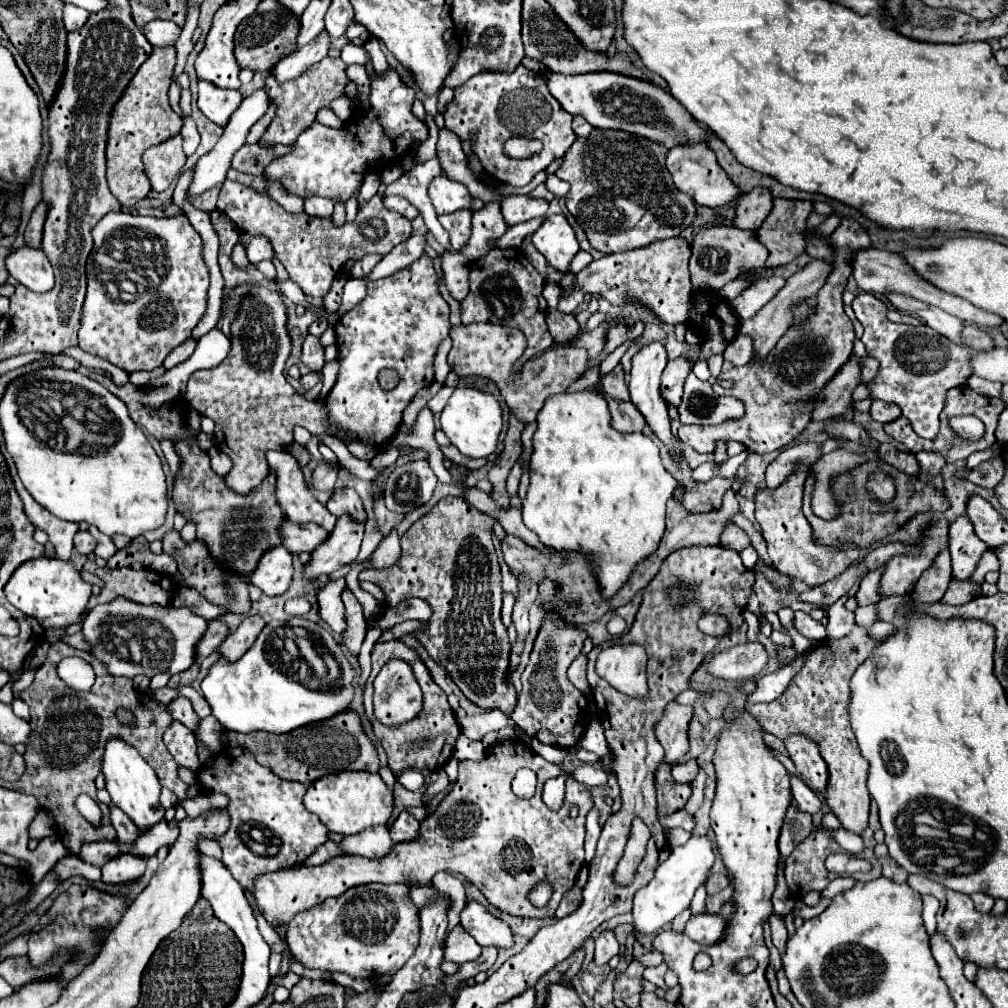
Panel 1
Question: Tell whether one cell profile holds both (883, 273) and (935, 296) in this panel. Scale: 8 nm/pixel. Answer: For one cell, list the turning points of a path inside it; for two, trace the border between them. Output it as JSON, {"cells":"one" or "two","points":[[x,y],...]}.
{"cells":"one","points":[[909,282]]}

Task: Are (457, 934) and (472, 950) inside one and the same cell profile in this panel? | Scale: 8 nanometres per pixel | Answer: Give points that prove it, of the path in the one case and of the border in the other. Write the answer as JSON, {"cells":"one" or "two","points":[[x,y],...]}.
{"cells":"one","points":[[466,942]]}

